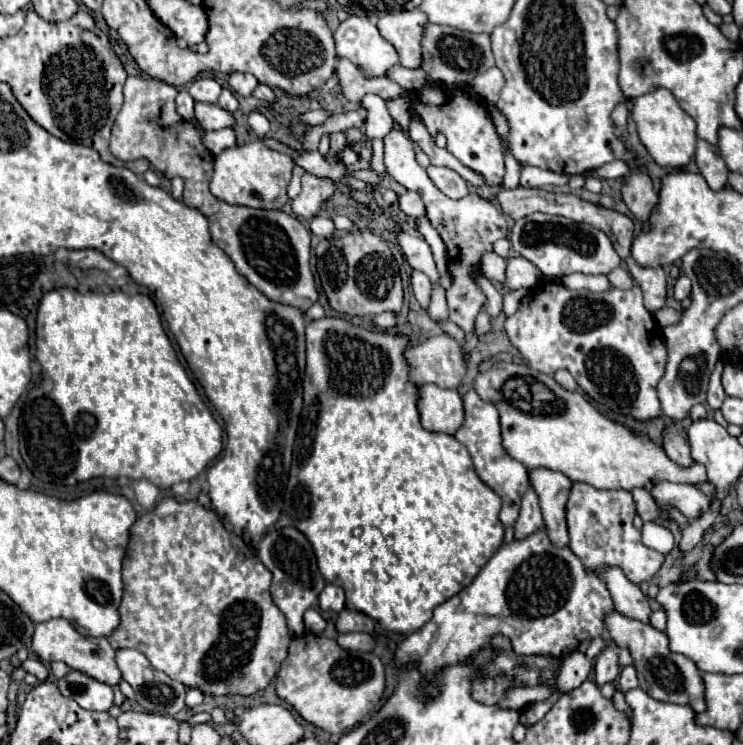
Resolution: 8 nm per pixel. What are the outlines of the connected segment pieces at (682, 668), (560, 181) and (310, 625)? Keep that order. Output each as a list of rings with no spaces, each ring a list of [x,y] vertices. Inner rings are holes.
[[[617,611],[605,617],[607,629],[621,649],[629,649],[633,657],[633,665],[637,669],[639,677],[639,687],[649,693],[657,701],[667,701],[667,703],[679,703],[679,705],[689,705],[697,713],[705,711],[705,685],[701,685],[701,671],[697,669],[695,661],[691,661],[685,655],[673,653],[669,649],[669,637],[663,631],[653,629],[651,625],[645,625],[641,621],[629,619]]]
[[[523,167],[521,171],[521,185],[523,187],[543,187],[543,185],[567,185],[569,175],[565,173],[553,173],[549,169],[539,167]]]
[[[309,609],[305,613],[305,631],[309,631],[309,633],[321,633],[323,629],[325,629],[325,619],[315,609]]]

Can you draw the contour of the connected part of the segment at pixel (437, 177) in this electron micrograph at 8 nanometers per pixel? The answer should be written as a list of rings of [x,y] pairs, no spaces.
[[[429,165],[427,173],[429,173],[431,181],[437,185],[437,189],[443,191],[451,199],[461,199],[461,197],[465,197],[469,193],[467,181],[459,173],[455,173],[453,169]]]

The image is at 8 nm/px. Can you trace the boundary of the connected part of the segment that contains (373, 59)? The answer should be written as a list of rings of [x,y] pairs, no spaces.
[[[347,17],[335,29],[333,39],[337,45],[337,57],[347,57],[365,77],[381,77],[389,67],[399,63],[393,45],[377,33],[377,25],[367,17]]]

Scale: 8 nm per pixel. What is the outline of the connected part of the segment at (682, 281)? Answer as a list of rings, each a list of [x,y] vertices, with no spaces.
[[[679,275],[679,279],[675,281],[673,297],[675,297],[675,299],[679,299],[679,301],[683,301],[683,299],[687,299],[687,297],[689,297],[689,293],[691,293],[691,281],[689,281],[685,275]]]

